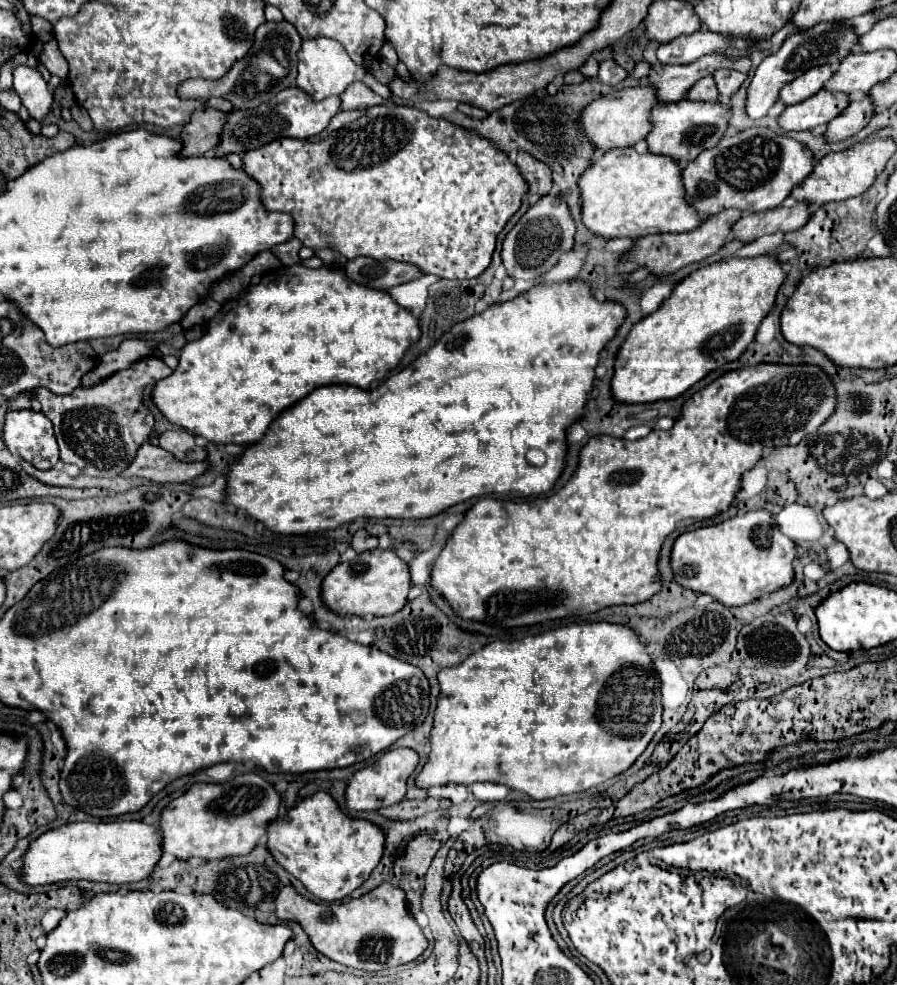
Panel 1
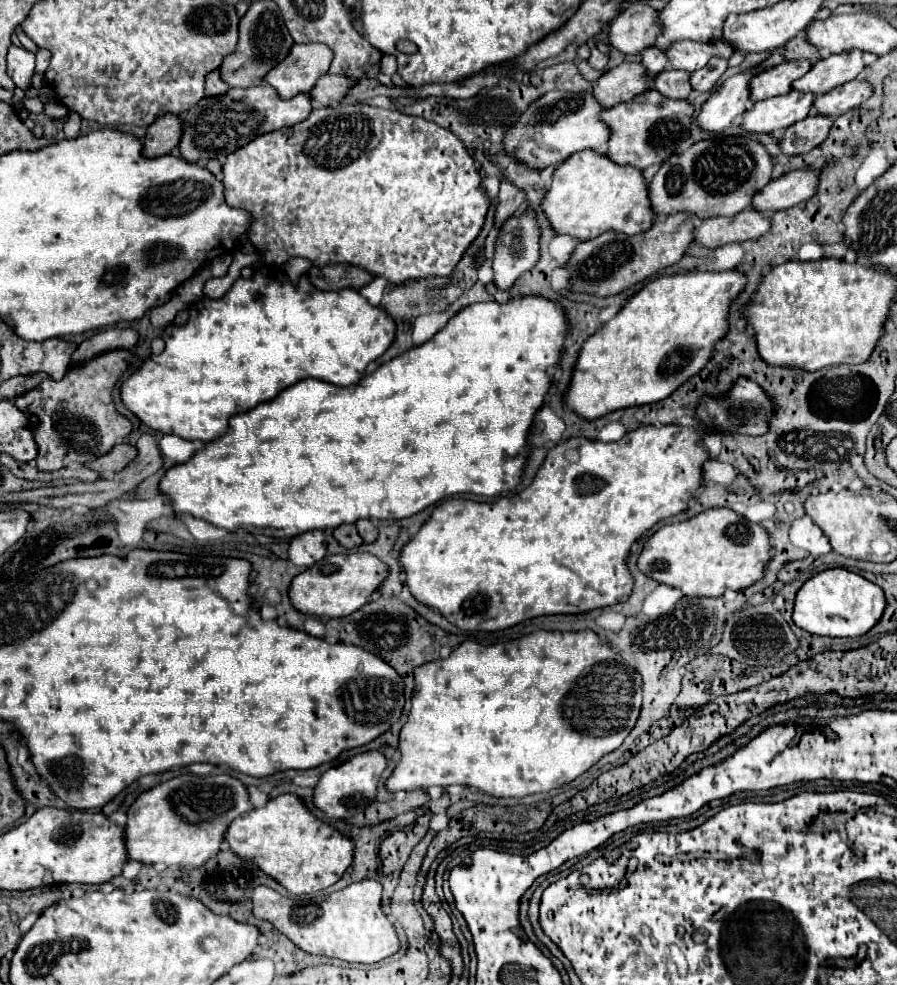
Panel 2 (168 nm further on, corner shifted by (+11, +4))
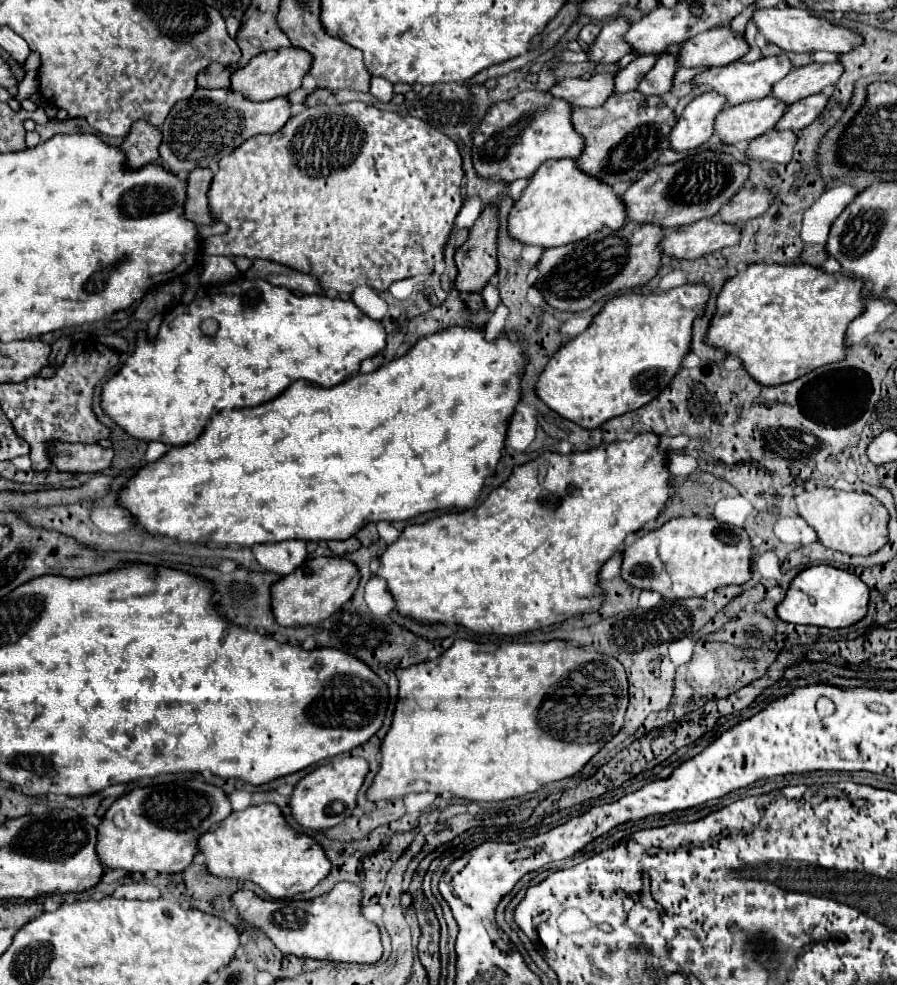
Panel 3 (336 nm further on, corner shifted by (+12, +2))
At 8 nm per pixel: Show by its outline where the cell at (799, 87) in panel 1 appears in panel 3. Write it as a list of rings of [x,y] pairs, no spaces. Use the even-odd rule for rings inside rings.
[[[782,53],[782,55],[776,55],[776,57],[758,59],[754,63],[736,61],[736,63],[730,63],[726,67],[714,67],[712,71],[706,71],[704,75],[700,75],[700,79],[696,79],[696,85],[710,85],[714,91],[724,95],[730,105],[740,105],[740,103],[746,103],[746,101],[768,97],[772,93],[774,83],[784,79],[790,71],[792,71],[792,61],[788,59],[788,55]]]

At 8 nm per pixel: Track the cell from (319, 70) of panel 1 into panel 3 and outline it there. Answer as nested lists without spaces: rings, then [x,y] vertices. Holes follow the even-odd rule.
[[[288,47],[288,49],[278,49],[278,51],[268,51],[256,55],[246,67],[238,69],[232,73],[232,89],[240,91],[252,101],[270,101],[276,97],[286,97],[288,93],[296,91],[302,87],[302,79],[308,75],[312,67],[312,55],[308,51],[298,49],[298,47]]]

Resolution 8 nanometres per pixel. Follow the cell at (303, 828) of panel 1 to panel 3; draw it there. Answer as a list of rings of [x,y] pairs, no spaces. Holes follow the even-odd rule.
[[[274,803],[234,811],[228,819],[200,837],[200,853],[206,855],[206,865],[212,875],[224,879],[248,879],[276,899],[310,891],[332,871],[332,861],[324,847],[310,835],[298,833],[288,825],[280,807]]]

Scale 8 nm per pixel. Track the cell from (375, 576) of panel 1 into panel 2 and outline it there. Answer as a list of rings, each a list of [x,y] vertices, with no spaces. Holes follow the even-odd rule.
[[[339,553],[327,555],[303,573],[299,573],[289,587],[289,599],[293,607],[311,617],[345,617],[361,609],[367,597],[377,591],[377,587],[387,577],[387,565],[383,565],[375,555],[369,553]]]

